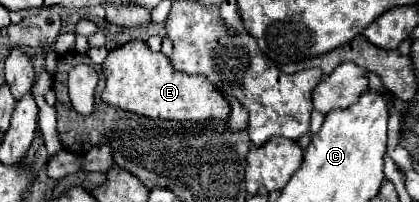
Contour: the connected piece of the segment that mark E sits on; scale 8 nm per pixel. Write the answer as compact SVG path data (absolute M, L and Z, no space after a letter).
M130 41L112 49L102 63L102 71L106 75L106 89L102 91L102 99L112 107L172 121L228 119L230 115L228 101L204 75L186 75L174 69L172 61L162 53L152 53L146 41Z

